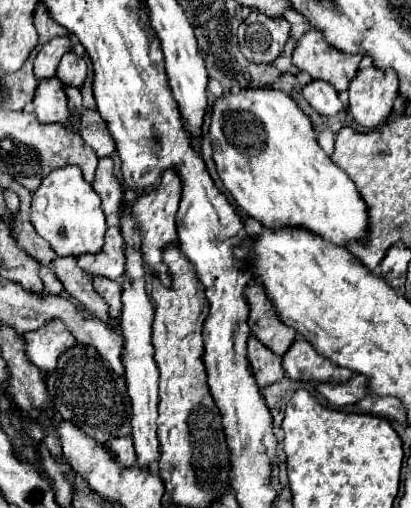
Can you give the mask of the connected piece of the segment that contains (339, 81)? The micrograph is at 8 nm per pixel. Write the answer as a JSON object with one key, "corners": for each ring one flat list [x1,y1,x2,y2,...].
{"corners":[[309,29,293,49,293,65,299,71,307,71,311,79,331,83,339,93,347,91,361,59,363,55,347,55,327,45,317,29]]}

